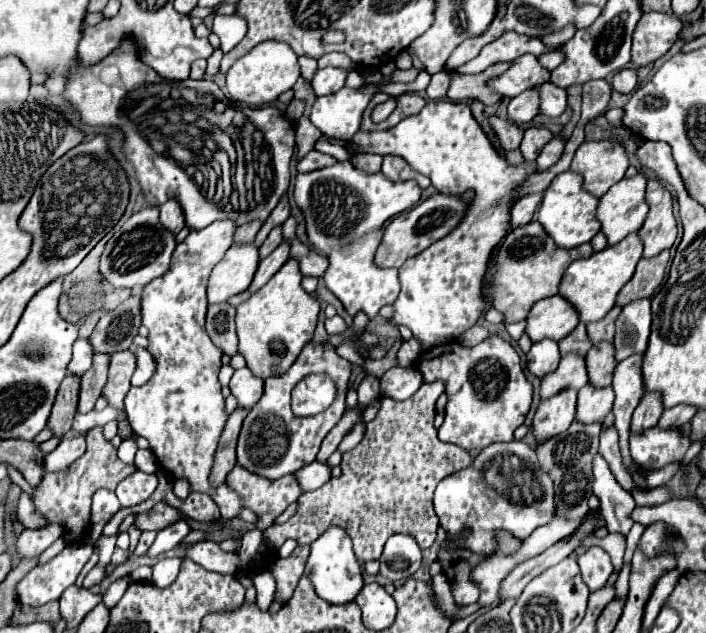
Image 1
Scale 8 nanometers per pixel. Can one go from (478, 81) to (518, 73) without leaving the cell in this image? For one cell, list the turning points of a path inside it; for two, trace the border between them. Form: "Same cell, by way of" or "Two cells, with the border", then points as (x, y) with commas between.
Two cells, with the border (503, 98), (503, 95), (488, 89), (485, 84), (488, 79), (497, 77), (504, 73), (504, 71), (507, 71), (509, 69), (509, 62)

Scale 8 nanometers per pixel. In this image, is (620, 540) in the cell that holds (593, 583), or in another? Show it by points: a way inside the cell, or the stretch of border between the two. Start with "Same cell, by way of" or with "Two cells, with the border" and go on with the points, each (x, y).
Two cells, with the border (588, 548), (592, 547), (592, 545), (599, 545), (600, 547), (603, 547), (604, 551), (610, 554), (611, 562), (614, 567), (614, 572)

